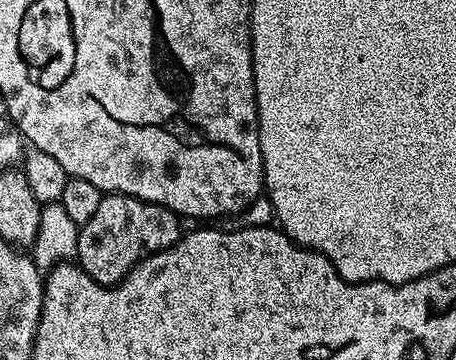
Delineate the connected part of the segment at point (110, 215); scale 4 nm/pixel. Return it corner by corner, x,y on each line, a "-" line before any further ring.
105,193
101,196
99,209
95,209
95,214
86,223
80,224
75,262
78,267
85,270
87,277
91,277
104,287
115,287
127,277
127,273
136,263
143,261
148,255
154,255
175,245
180,241
182,234
178,216
171,209
130,195

